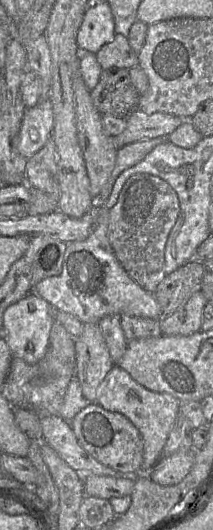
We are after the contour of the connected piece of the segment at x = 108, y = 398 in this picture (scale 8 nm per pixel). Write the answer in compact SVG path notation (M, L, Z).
M115 365L106 376L96 403L108 411L125 415L137 427L144 443L141 470L152 470L161 458L164 445L175 425L180 400L169 393L147 389L135 381L126 370Z

